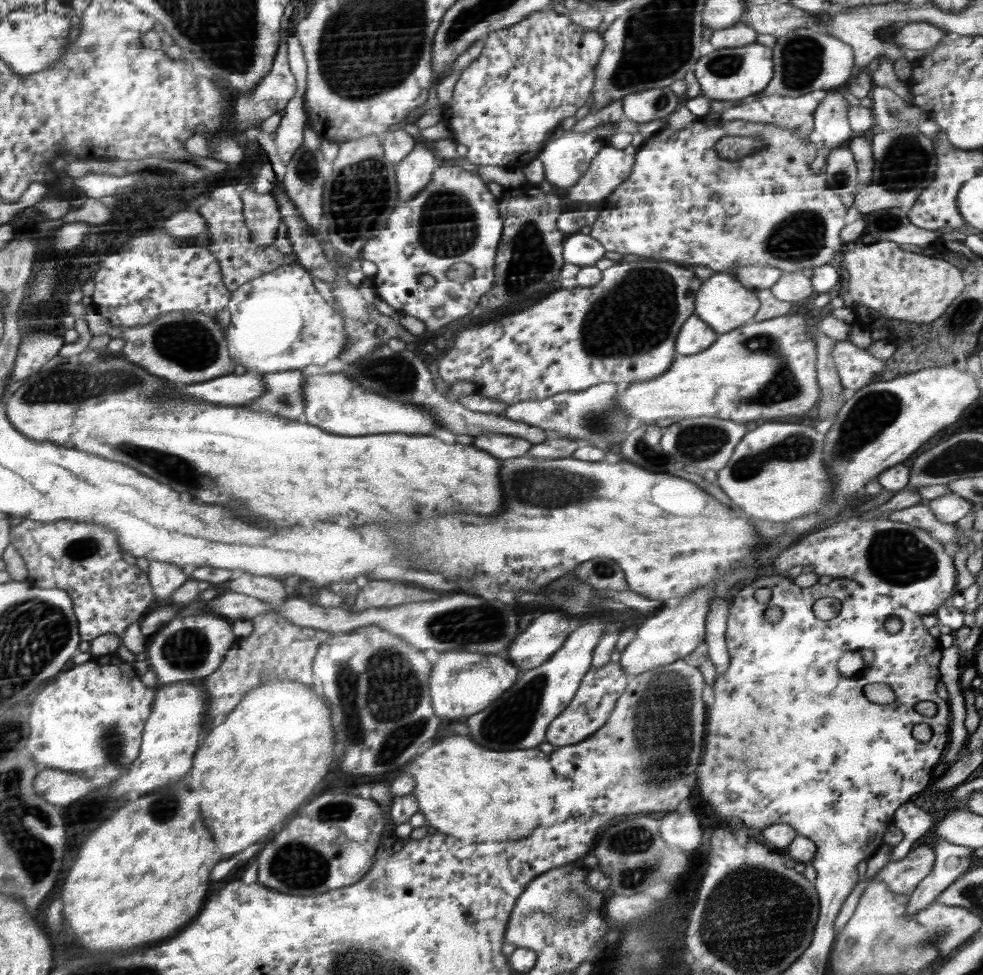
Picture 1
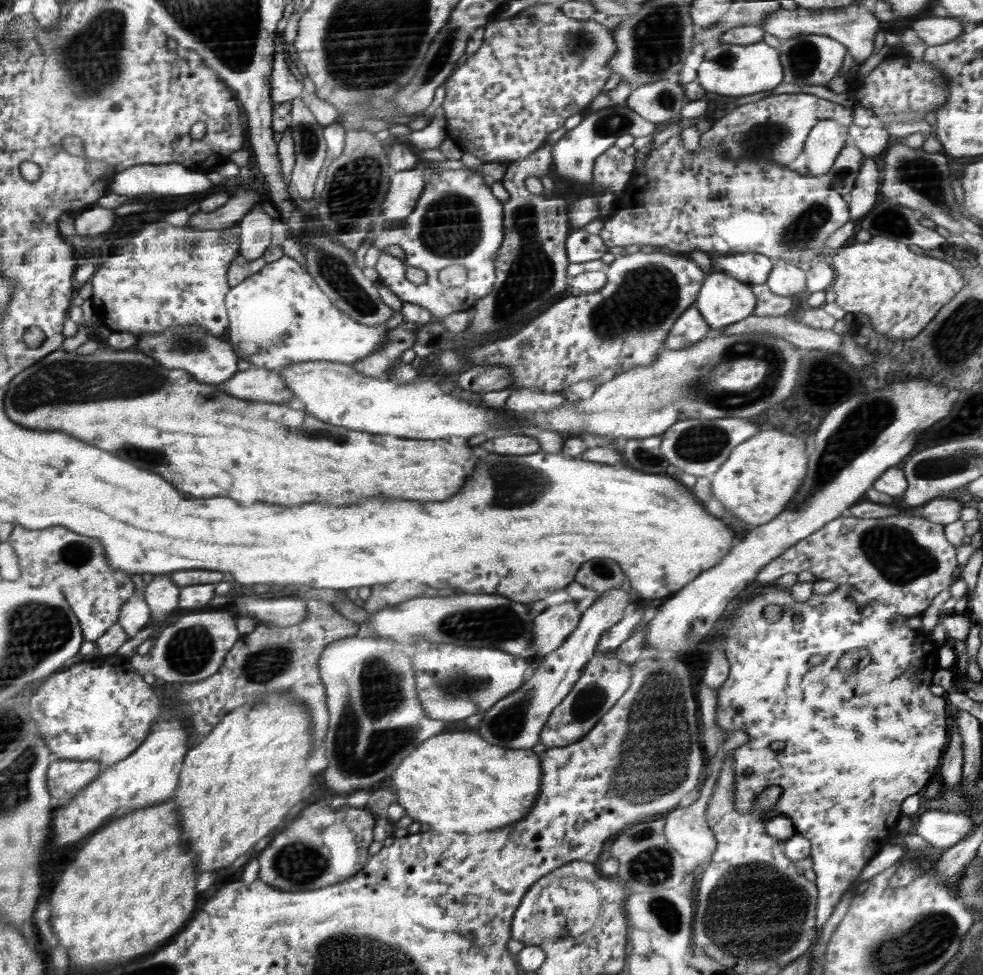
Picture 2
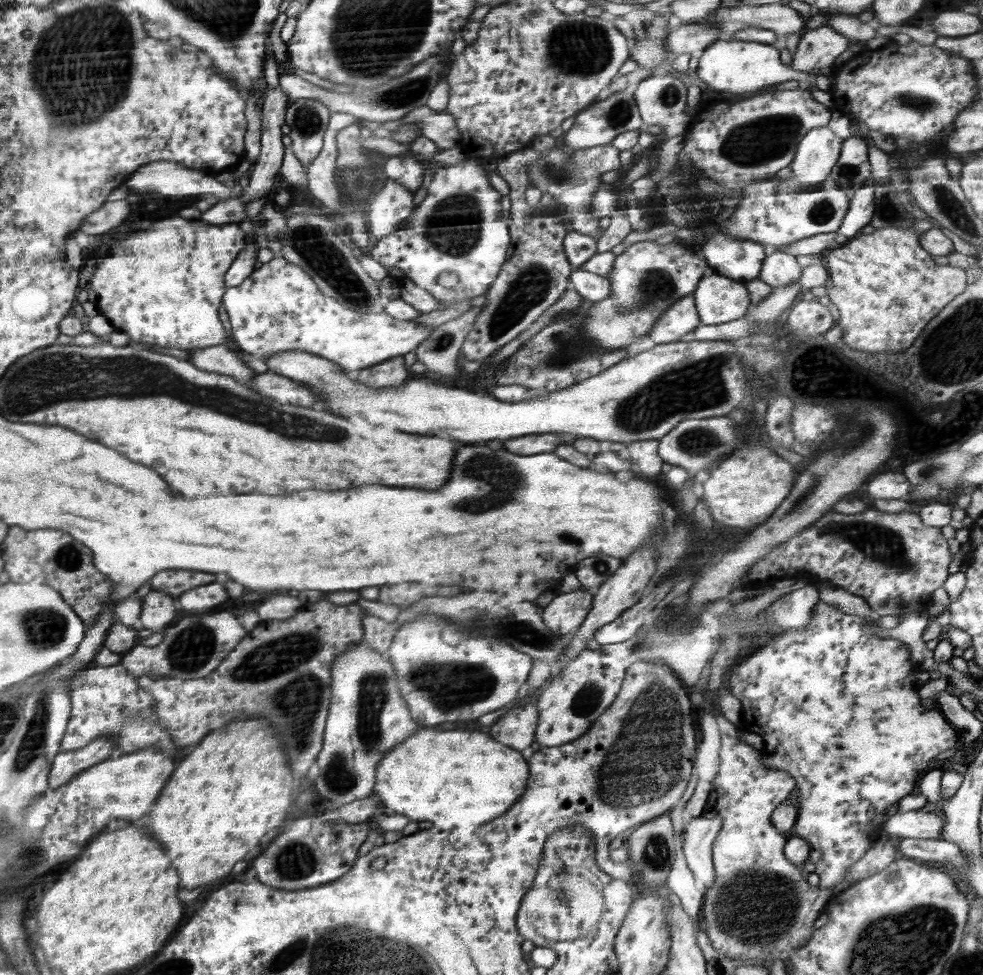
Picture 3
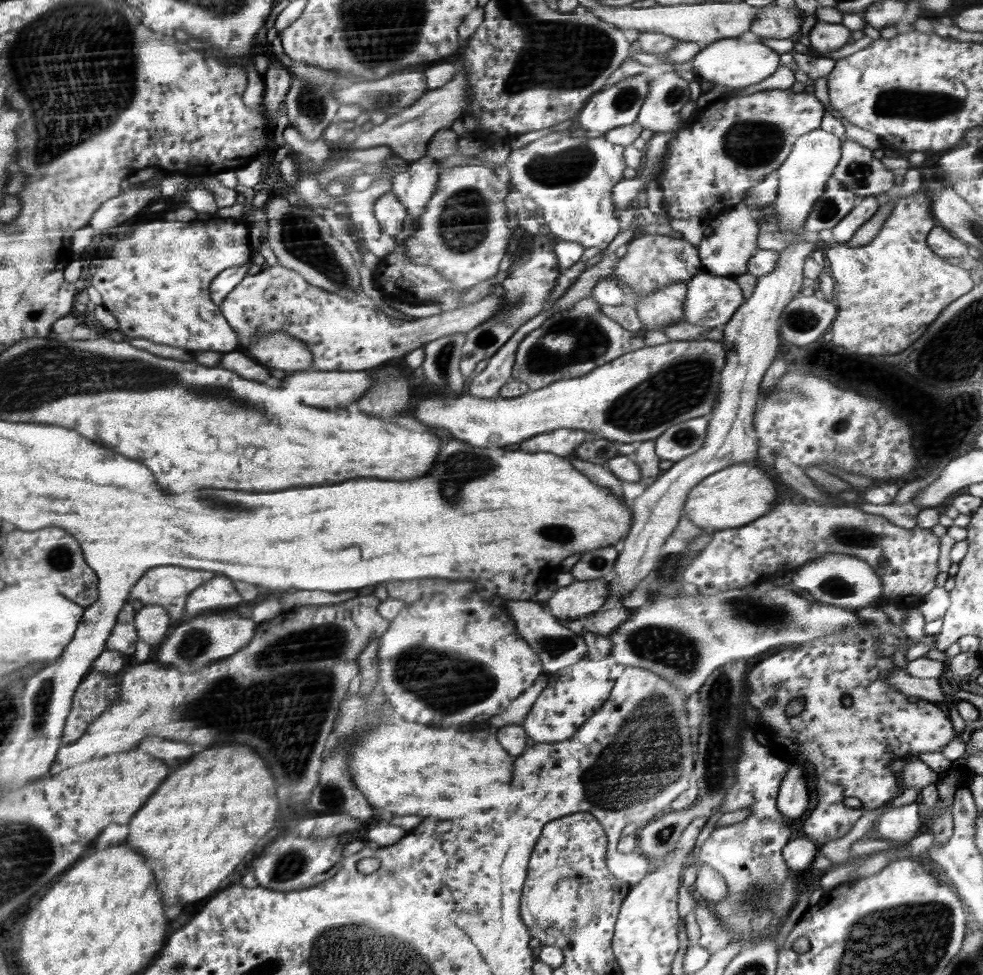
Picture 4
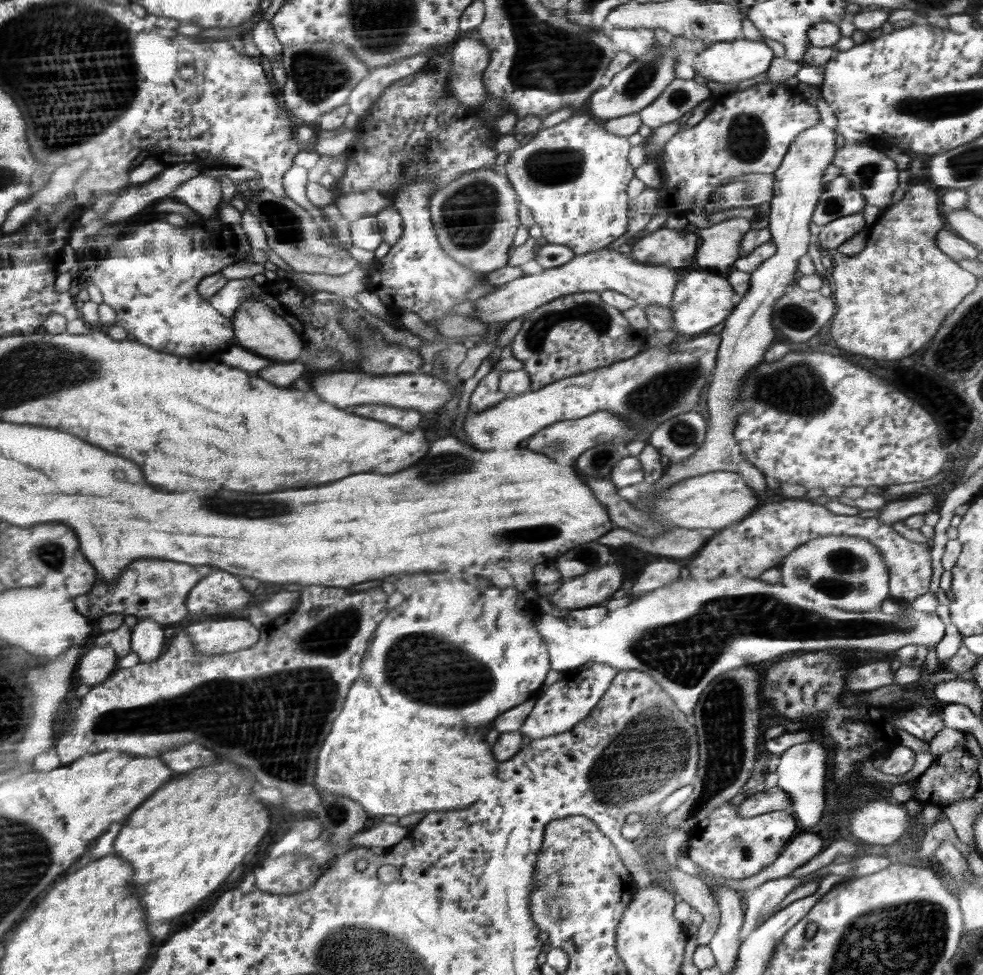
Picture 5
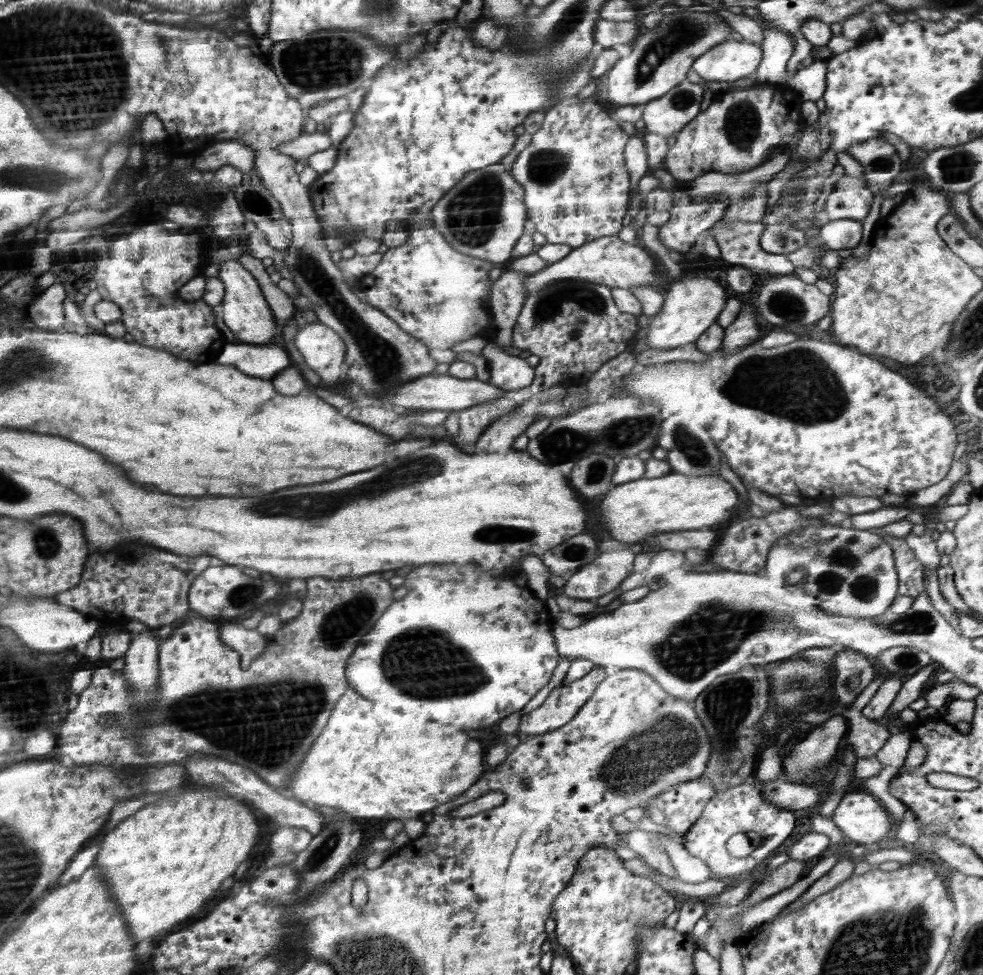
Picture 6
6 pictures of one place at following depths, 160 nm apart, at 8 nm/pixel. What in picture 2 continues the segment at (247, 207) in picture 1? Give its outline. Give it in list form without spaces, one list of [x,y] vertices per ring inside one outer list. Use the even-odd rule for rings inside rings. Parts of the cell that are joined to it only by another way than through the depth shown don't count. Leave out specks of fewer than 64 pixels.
[[[259,204],[254,205],[250,212],[241,218],[238,225],[240,226],[242,258],[251,261],[263,257],[272,238],[274,221],[275,219],[268,215]]]

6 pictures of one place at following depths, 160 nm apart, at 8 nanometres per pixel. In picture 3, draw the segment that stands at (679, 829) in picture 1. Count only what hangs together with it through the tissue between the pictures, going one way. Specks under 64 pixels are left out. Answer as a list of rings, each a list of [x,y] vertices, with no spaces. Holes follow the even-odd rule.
[[[700,815],[691,818],[681,834],[681,849],[688,868],[704,891],[716,878],[712,847],[721,826],[720,816],[706,818]]]

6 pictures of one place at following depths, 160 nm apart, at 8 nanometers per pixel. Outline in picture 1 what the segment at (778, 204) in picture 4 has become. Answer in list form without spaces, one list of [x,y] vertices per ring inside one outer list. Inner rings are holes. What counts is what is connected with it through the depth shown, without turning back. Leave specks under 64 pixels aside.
[[[826,93],[825,100],[817,108],[810,142],[818,144],[822,152],[822,164],[830,151],[846,146],[854,136],[851,125],[851,107],[841,93]]]

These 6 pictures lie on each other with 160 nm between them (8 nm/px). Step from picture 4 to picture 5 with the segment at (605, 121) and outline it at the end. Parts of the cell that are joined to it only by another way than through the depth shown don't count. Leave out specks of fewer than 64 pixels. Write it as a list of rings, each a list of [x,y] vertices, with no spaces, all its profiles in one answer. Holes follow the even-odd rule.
[[[675,36],[673,42],[668,47],[656,43],[652,49],[645,54],[635,57],[632,64],[624,70],[618,72],[616,76],[604,87],[599,88],[590,100],[588,112],[592,113],[598,121],[617,119],[619,116],[626,116],[644,110],[654,100],[659,99],[669,86],[669,82],[676,79],[674,65],[682,53],[698,54],[694,50],[693,42],[695,39],[685,36]]]

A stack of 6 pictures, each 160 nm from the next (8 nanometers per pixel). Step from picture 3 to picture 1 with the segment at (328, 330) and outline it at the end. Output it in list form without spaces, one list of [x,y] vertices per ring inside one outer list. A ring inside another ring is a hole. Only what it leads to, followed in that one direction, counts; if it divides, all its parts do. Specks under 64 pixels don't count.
[[[293,262],[293,264],[287,264],[268,272],[268,274],[262,275],[260,278],[251,280],[249,283],[243,284],[238,287],[236,291],[233,292],[232,298],[229,300],[228,311],[232,313],[232,322],[226,327],[226,336],[229,341],[230,356],[237,362],[240,366],[244,366],[248,371],[255,374],[265,375],[273,372],[289,371],[289,370],[301,370],[306,367],[310,367],[313,364],[323,365],[336,358],[343,350],[346,343],[346,333],[344,332],[344,321],[340,313],[334,311],[324,298],[316,291],[314,288],[314,283],[312,283],[313,275],[305,269],[298,262]]]

